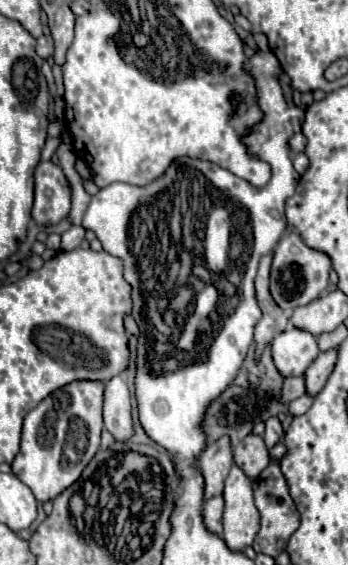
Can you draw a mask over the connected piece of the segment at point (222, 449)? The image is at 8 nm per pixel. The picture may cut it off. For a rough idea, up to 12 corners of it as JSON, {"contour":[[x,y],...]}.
{"contour":[[224,435],[202,453],[204,499],[222,495],[232,465],[232,447]]}

